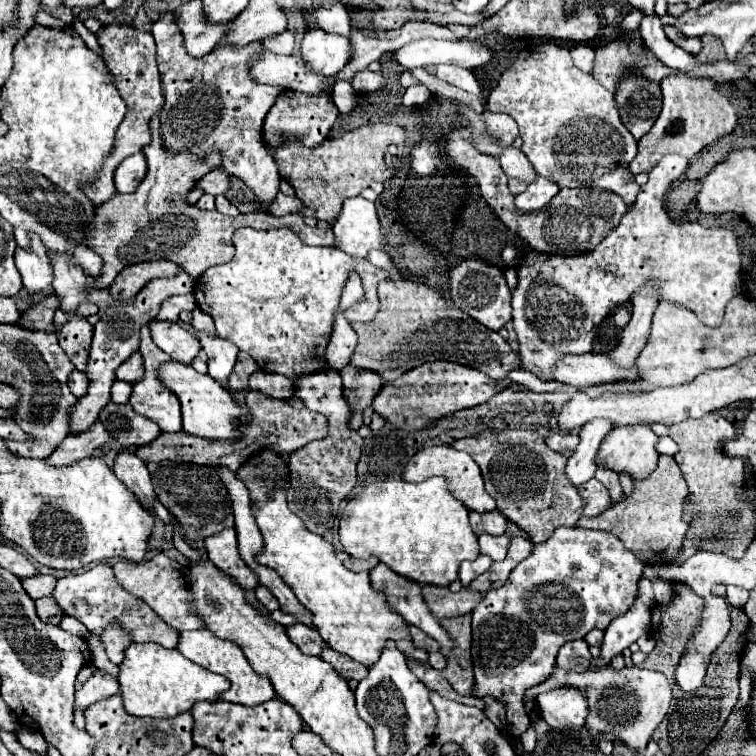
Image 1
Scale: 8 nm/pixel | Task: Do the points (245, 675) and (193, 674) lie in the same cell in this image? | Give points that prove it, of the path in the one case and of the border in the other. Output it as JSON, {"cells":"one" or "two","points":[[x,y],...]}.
{"cells":"two","points":[[177,648],[192,663],[197,663],[200,667],[205,667],[208,671],[223,675],[226,679],[230,680],[230,688],[220,693],[219,698]]}

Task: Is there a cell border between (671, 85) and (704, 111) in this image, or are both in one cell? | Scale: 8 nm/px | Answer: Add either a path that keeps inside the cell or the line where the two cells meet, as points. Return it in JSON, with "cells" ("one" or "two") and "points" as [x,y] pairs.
{"cells":"one","points":[[683,100]]}

